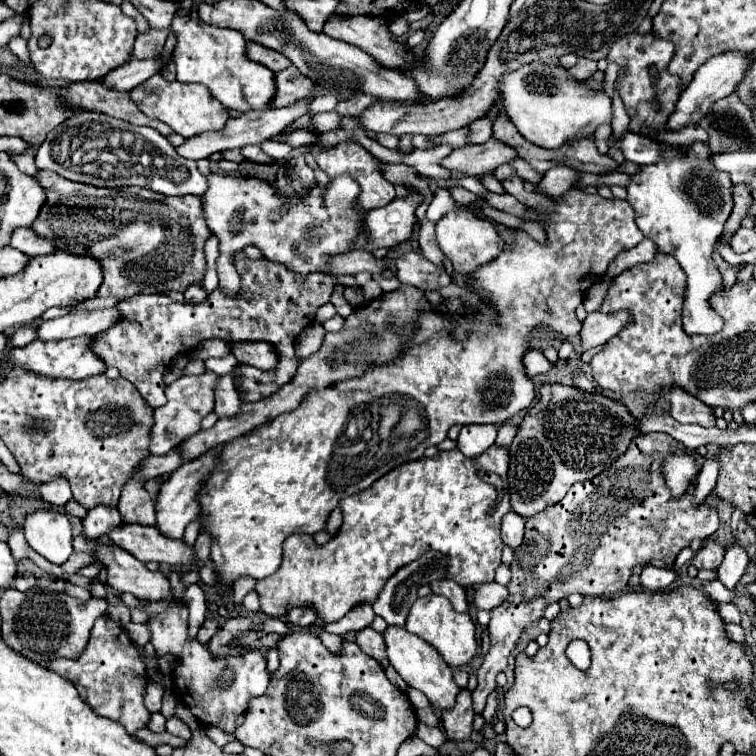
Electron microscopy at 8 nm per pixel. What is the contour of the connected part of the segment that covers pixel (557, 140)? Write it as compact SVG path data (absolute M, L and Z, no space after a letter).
M550 58L546 62L532 60L530 64L518 70L506 72L498 80L498 90L500 90L502 108L510 118L510 122L518 128L520 134L524 134L528 142L538 144L542 148L556 148L568 142L568 138L588 138L602 122L612 122L612 100L604 92L588 90L588 86L584 86L582 80L574 80L568 68L564 68L558 58Z

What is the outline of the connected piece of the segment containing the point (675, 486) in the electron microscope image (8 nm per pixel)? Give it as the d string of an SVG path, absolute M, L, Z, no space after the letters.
M666 456L660 464L660 474L672 498L686 494L692 478L698 472L700 472L700 466L692 456Z

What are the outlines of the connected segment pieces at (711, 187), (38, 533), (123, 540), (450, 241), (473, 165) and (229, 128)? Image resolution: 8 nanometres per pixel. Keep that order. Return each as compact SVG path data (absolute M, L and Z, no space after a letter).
M692 142L690 146L684 146L682 150L686 156L684 158L672 158L668 162L656 162L656 164L642 164L638 174L630 176L630 184L626 186L628 190L628 202L632 204L634 212L636 212L636 226L640 228L640 232L650 238L656 246L658 252L662 254L670 254L678 260L680 268L686 272L686 294L684 294L684 308L682 308L682 328L688 336L694 334L716 334L722 330L724 320L722 316L712 308L710 298L722 290L724 282L722 282L722 274L716 268L712 254L714 254L714 246L718 242L718 236L724 228L724 222L728 220L730 212L732 212L732 182L730 182L730 174L728 172L720 172L714 168L714 164L710 162L714 152L710 150L708 144L704 142Z
M38 510L28 514L24 522L24 536L40 556L58 566L74 552L70 522L62 512Z
M124 522L116 530L112 530L108 538L142 562L166 562L170 566L194 564L192 548L188 548L182 540L164 538L154 526Z
M468 210L448 212L436 224L436 238L438 238L438 244L444 252L444 256L448 256L452 260L454 270L460 272L460 274L470 274L478 266L496 258L500 254L500 250L504 248L504 240L498 236L496 228L486 218L480 218L480 216L476 216L474 212L468 212Z
M490 138L484 144L468 144L452 150L444 160L440 160L440 166L448 172L462 172L478 178L482 174L494 174L500 164L510 162L512 158L516 158L516 152L510 146Z
M310 94L308 98L302 98L290 106L284 106L284 108L278 108L278 110L250 110L248 114L238 114L238 116L232 116L226 126L222 130L216 130L216 132L204 132L204 134L198 134L198 136L192 136L192 138L186 138L182 146L176 146L176 152L182 156L182 158L188 158L188 160L202 160L202 158L210 158L212 154L216 152L226 152L226 150L236 150L236 148L242 148L246 144L262 144L264 140L272 140L276 134L280 134L288 124L292 124L294 120L298 120L300 116L308 114L310 112L310 102L312 102L314 94Z

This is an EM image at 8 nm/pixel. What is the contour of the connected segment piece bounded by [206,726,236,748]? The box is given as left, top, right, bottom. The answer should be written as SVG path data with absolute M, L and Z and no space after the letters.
M208 726L206 728L206 734L214 742L214 744L221 748L227 743L236 741L236 736L234 733L226 734L215 726Z

